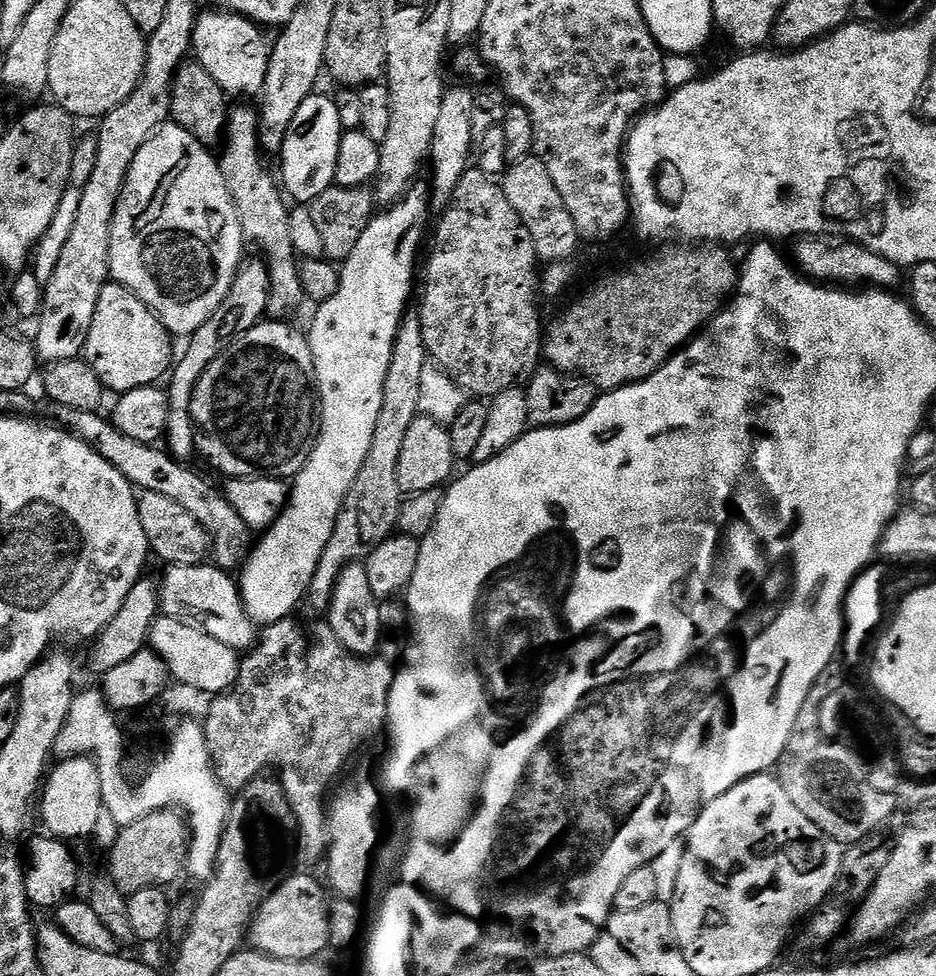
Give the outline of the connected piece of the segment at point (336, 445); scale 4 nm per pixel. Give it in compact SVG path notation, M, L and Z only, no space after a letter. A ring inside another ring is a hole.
M413 186L409 188L407 194L397 204L385 207L379 214L373 215L371 222L366 226L366 234L362 234L362 239L358 241L358 246L354 246L354 254L350 254L350 258L343 261L342 267L340 268L338 294L334 294L334 298L330 298L327 302L319 305L315 309L316 317L312 320L312 329L307 329L306 335L308 345L312 351L312 361L314 362L314 370L316 371L316 391L318 393L318 431L316 433L316 444L312 447L312 453L306 462L306 466L302 466L302 470L291 481L288 502L284 511L268 527L267 532L263 533L255 541L254 547L247 553L247 557L238 572L240 574L240 576L238 575L240 597L244 603L244 609L246 610L246 614L250 614L250 618L258 626L267 626L279 620L289 619L293 615L292 611L299 604L302 604L302 601L307 597L308 587L314 578L314 570L318 570L318 562L322 558L322 550L326 550L326 542L330 542L330 534L334 534L334 522L338 522L338 514L342 510L342 502L346 498L346 494L350 490L354 478L358 478L358 470L362 470L362 462L366 462L366 454L370 454L370 442L374 442L374 426L378 426L378 413L382 411L382 386L386 382L386 370L390 370L390 358L394 350L394 338L398 334L400 324L404 321L405 312L409 311L410 308L408 299L412 296L412 279L415 276L417 279L418 276L416 255L420 252L420 243L423 242L424 231L428 228L430 192L427 187L420 187Z

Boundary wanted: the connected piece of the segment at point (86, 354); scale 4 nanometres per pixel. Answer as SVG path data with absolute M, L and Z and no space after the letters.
M109 282L105 284L102 294L98 294L98 307L94 310L94 322L90 322L90 334L86 338L82 356L94 370L94 374L98 374L109 393L123 394L130 390L138 390L147 384L156 384L169 375L174 363L172 343L174 340L168 328L129 288Z

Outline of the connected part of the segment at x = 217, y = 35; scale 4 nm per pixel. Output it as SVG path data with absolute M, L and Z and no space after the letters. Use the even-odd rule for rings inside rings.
M204 10L197 15L192 35L195 63L210 70L210 78L214 78L214 82L218 82L218 86L222 86L229 97L259 97L263 93L268 73L269 41L264 41L264 36L260 33L263 31L244 16L227 10L215 11Z

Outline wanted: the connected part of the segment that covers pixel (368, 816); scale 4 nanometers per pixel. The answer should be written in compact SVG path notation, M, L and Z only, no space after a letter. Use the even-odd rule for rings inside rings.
M354 774L337 787L329 803L328 813L328 864L327 887L340 896L360 896L372 872L370 856L380 844L380 796L373 780L366 774ZM349 830L355 830L352 839Z

